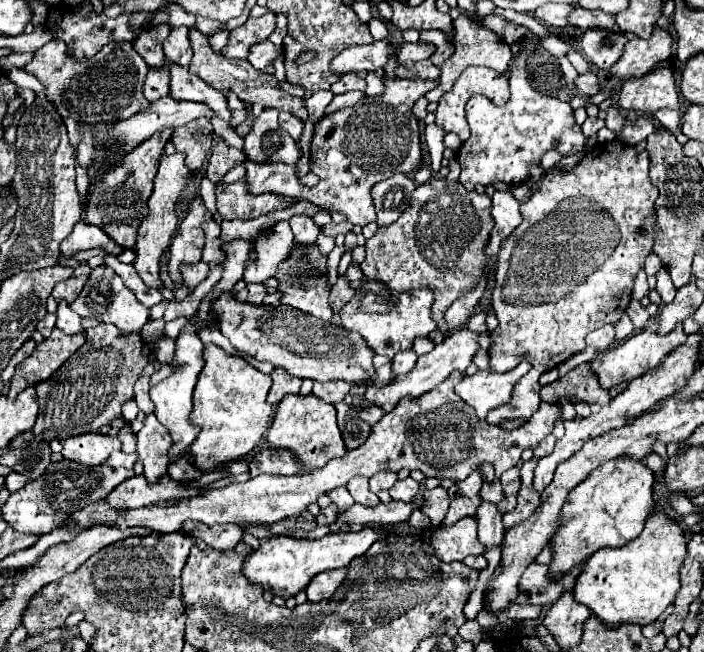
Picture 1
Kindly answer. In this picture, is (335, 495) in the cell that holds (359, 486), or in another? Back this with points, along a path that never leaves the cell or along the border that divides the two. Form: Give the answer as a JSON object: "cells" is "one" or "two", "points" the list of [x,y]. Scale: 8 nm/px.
{"cells":"two","points":[[346,486],[347,490],[349,491],[349,494],[353,497],[353,500],[356,503]]}

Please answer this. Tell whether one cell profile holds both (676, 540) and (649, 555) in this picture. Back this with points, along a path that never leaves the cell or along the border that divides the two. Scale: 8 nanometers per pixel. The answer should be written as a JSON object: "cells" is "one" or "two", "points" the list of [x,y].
{"cells":"one","points":[[663,550]]}

